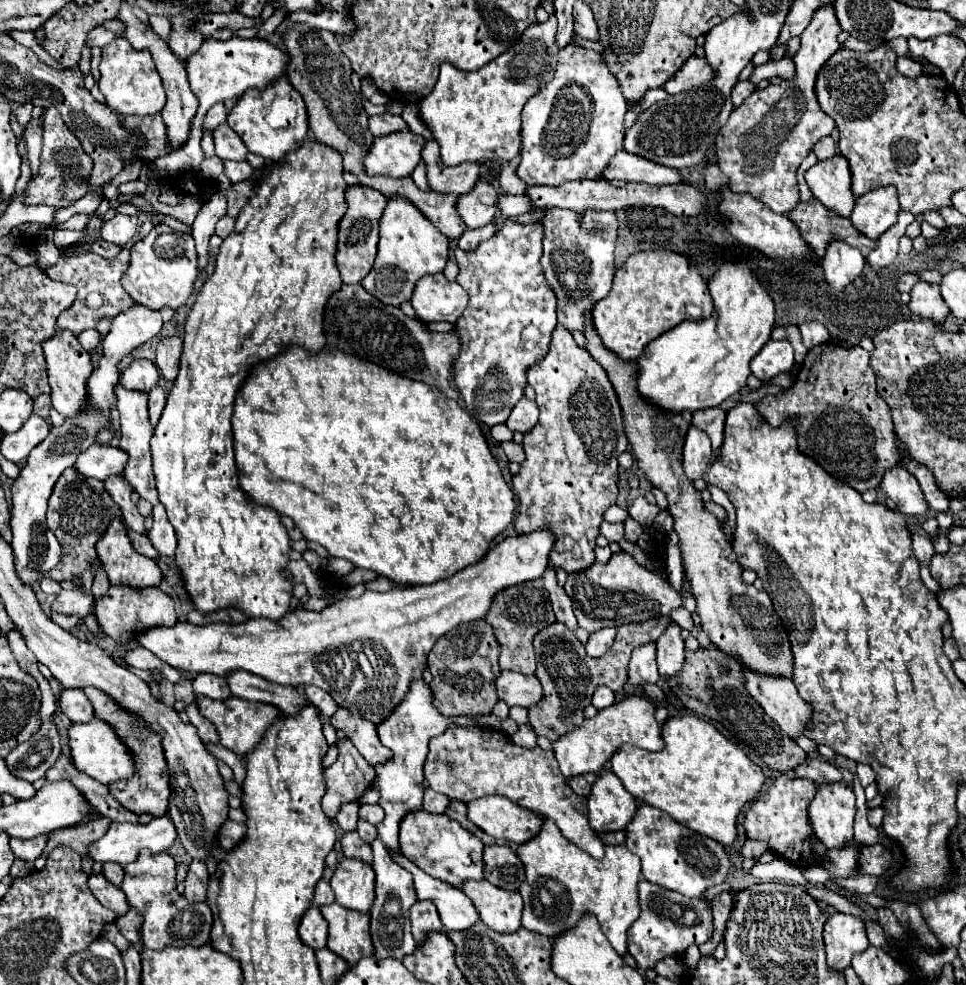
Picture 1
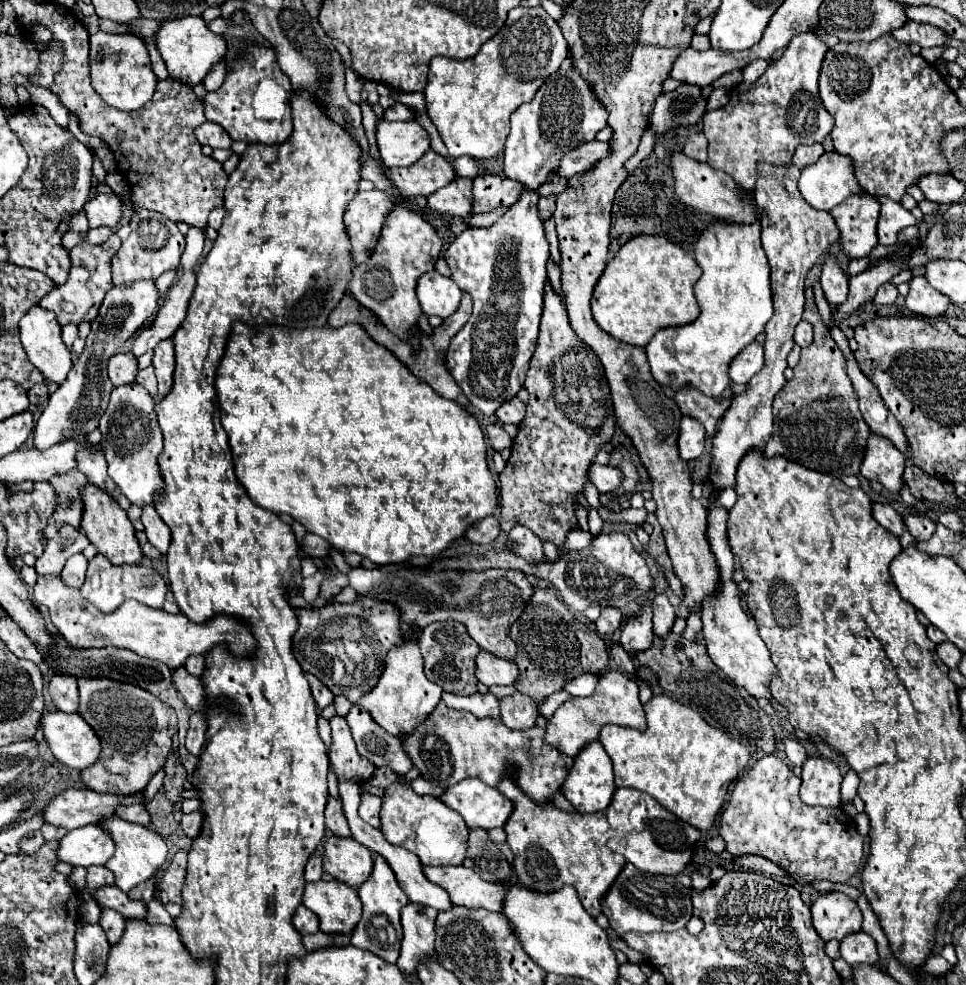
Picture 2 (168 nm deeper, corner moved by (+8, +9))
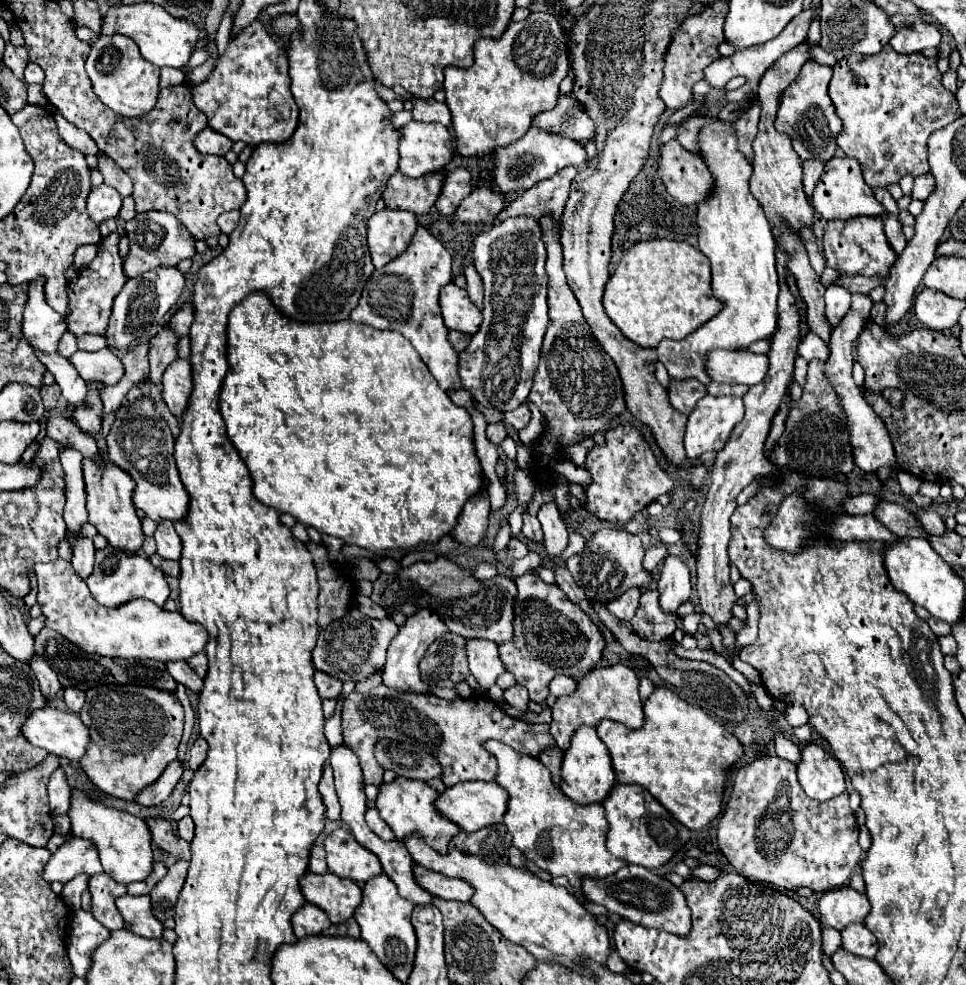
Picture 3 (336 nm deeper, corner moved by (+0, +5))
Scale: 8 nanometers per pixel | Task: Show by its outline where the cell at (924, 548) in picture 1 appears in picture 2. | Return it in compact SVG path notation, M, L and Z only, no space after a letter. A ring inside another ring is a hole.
M874 503L874 517L876 517L876 521L880 525L890 529L890 533L894 533L896 537L906 531L906 523L902 521L902 515L894 507L890 507L890 505Z

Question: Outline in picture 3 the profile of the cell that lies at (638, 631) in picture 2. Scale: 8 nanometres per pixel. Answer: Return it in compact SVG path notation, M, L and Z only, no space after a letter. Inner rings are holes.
M644 591L640 597L640 607L636 611L636 615L632 617L630 625L634 627L634 631L648 639L648 641L664 641L668 637L672 637L672 633L676 631L676 619L678 615L674 613L664 613L660 603L658 603L658 591Z

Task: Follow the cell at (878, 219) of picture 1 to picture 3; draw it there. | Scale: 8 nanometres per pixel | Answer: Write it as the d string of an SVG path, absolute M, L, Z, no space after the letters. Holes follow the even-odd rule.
M854 217L850 221L828 221L824 227L822 251L826 267L832 267L838 273L880 277L880 279L886 277L886 273L890 271L890 267L898 257L886 241L880 217Z

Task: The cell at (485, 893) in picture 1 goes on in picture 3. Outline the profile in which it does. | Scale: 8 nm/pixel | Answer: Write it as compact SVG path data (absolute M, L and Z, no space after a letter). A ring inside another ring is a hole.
M414 865L414 879L416 883L428 891L430 895L436 895L436 897L442 897L442 899L454 899L454 901L470 901L470 895L472 895L472 889L468 883L460 881L460 879L452 879L452 877L446 877L442 873L436 873L436 871L428 871L424 867L418 867Z

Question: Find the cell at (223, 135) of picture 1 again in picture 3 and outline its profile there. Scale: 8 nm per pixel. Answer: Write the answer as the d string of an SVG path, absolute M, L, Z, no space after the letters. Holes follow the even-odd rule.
M210 127L202 129L194 137L194 145L200 153L212 153L212 155L226 155L232 149L232 141L228 137L222 137L220 133L214 133Z

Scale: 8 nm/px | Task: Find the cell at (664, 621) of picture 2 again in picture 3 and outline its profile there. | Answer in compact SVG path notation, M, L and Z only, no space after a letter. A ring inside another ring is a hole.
M674 555L664 559L664 567L658 579L660 605L666 613L676 613L676 609L690 597L690 569Z

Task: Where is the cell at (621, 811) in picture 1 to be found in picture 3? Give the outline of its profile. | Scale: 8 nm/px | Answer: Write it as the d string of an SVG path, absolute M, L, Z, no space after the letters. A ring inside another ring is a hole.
M580 725L574 731L574 737L570 741L570 749L564 751L560 773L562 773L562 785L560 785L560 789L574 803L590 805L590 803L600 803L600 801L606 799L606 795L610 793L616 777L614 777L614 769L612 769L612 761L610 761L608 749L602 743L602 739L598 737L596 727Z

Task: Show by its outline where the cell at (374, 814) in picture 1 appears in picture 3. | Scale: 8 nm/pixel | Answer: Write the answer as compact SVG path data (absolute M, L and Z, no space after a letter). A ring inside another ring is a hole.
M370 809L370 811L366 813L366 825L368 825L382 841L392 841L392 839L396 839L394 833L392 833L392 829L380 819L378 809Z

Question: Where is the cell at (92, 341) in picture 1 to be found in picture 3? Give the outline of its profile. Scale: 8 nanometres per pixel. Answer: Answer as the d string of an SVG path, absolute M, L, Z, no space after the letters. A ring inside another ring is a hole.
M66 331L64 335L62 335L62 339L60 339L60 343L58 343L60 347L58 347L58 353L62 355L62 357L70 357L74 351L78 351L78 347L76 347L76 337L70 333L70 331Z

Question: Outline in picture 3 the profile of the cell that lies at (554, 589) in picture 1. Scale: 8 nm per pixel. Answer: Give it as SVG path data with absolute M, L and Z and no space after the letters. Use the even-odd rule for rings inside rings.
M528 511L522 513L522 519L524 519L524 527L522 527L522 533L534 541L542 541L544 535L542 535L542 525L536 517L532 517Z

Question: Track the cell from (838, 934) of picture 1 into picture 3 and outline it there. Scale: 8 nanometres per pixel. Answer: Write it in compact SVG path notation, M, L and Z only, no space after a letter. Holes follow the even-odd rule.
M850 885L826 891L818 905L822 921L838 931L842 931L848 923L864 923L866 915L870 913L868 897Z

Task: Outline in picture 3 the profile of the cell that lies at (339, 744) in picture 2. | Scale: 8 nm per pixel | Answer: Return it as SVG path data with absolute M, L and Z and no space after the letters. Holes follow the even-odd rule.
M382 683L368 693L352 691L346 697L342 709L342 733L346 745L350 745L350 749L360 757L364 781L372 785L382 785L384 775L384 769L376 763L374 757L374 747L378 739L404 741L408 737L418 747L434 753L444 769L442 781L446 787L452 787L460 781L492 781L496 777L496 759L482 747L482 743L488 739L510 743L512 749L530 757L538 757L542 749L554 745L548 723L524 723L516 717L510 717L490 697L472 695L470 699L448 701L422 693L396 693Z

